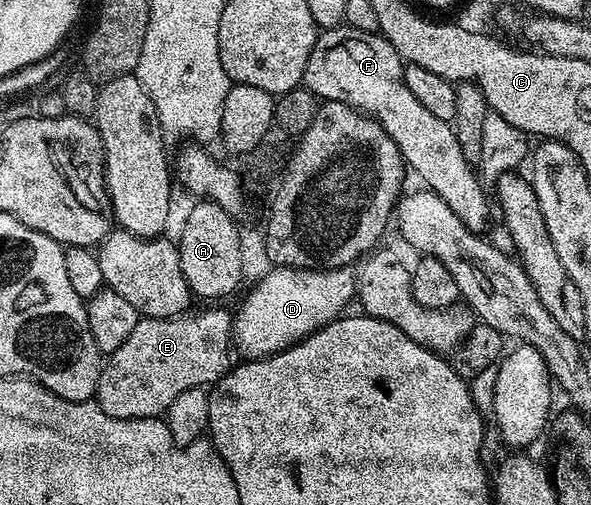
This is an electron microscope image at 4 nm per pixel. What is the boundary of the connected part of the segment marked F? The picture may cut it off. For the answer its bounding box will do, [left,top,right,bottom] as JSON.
[303,27,493,234]

